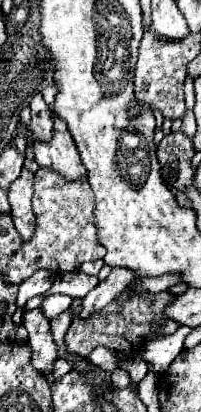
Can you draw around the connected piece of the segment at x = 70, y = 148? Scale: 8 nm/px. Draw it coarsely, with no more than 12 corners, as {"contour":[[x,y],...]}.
{"contour":[[55,116],[53,138],[35,142],[41,168],[65,180],[87,178],[67,124]]}

